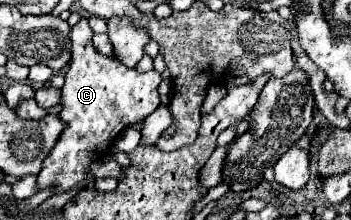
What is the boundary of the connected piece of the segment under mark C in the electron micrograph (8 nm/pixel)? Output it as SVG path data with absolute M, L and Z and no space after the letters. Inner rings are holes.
M82 17L70 31L72 39L72 59L66 73L66 83L62 87L62 113L68 127L58 139L54 151L46 157L42 171L38 173L38 187L46 189L56 185L58 193L72 189L88 177L88 165L104 155L114 139L132 123L148 117L158 105L158 85L162 81L158 71L138 73L128 69L124 63L113 57L104 57L92 47L92 29L88 17Z

